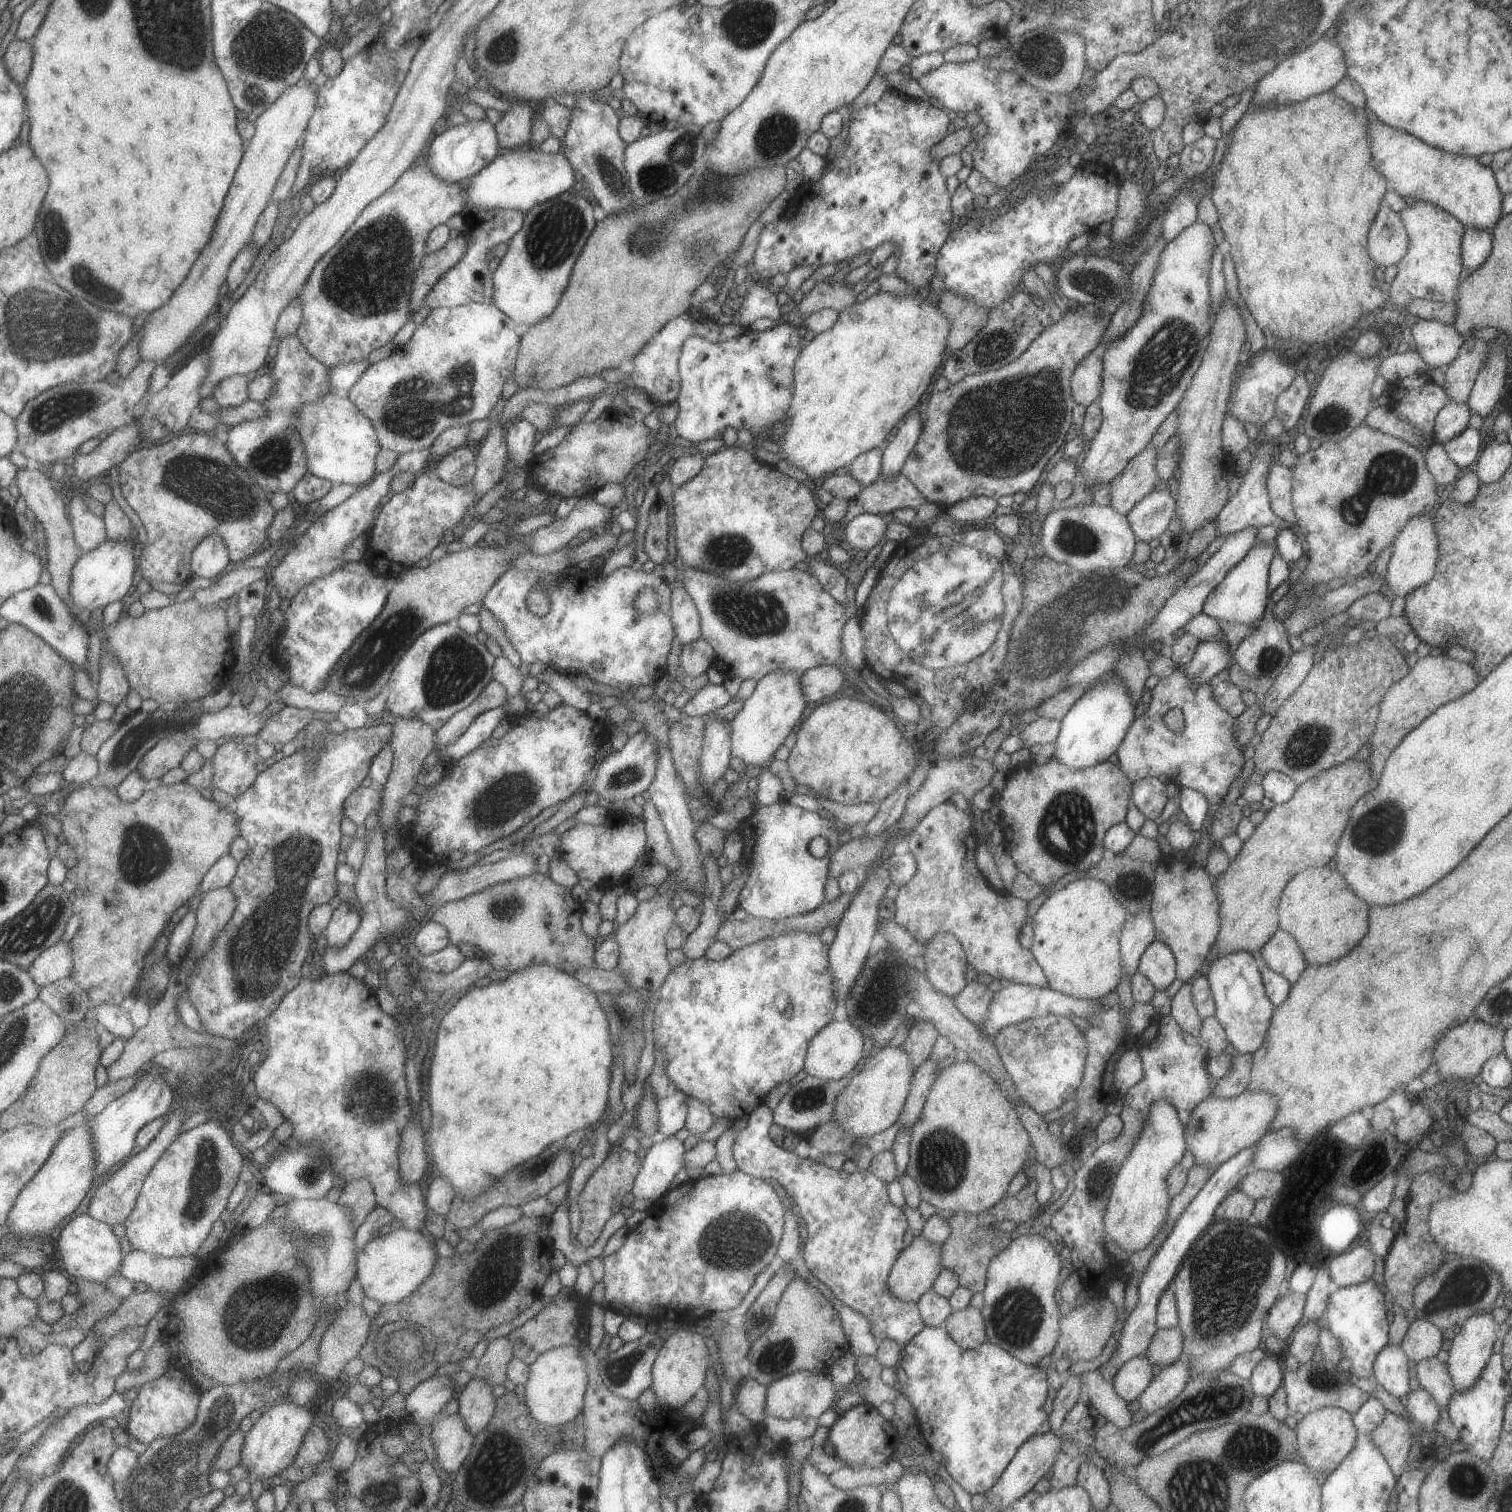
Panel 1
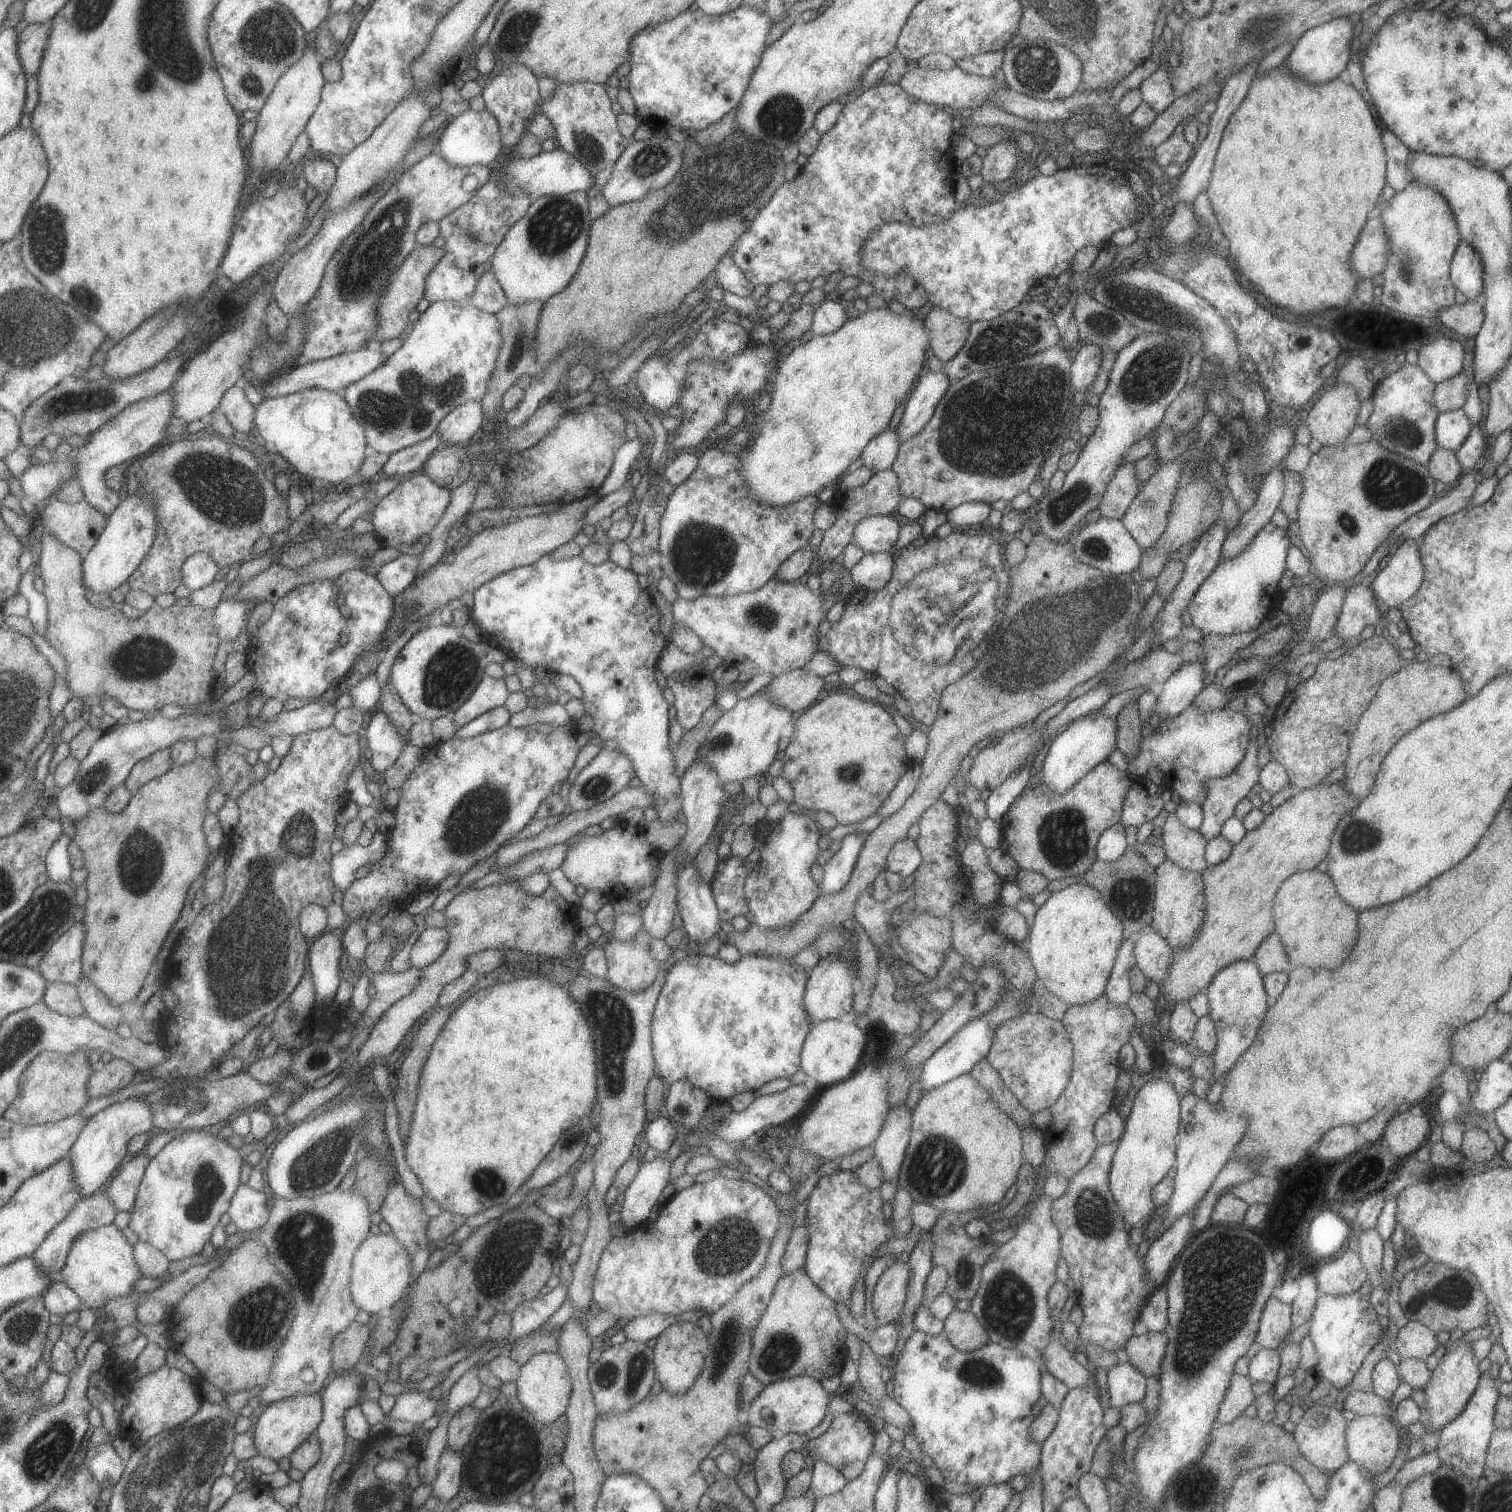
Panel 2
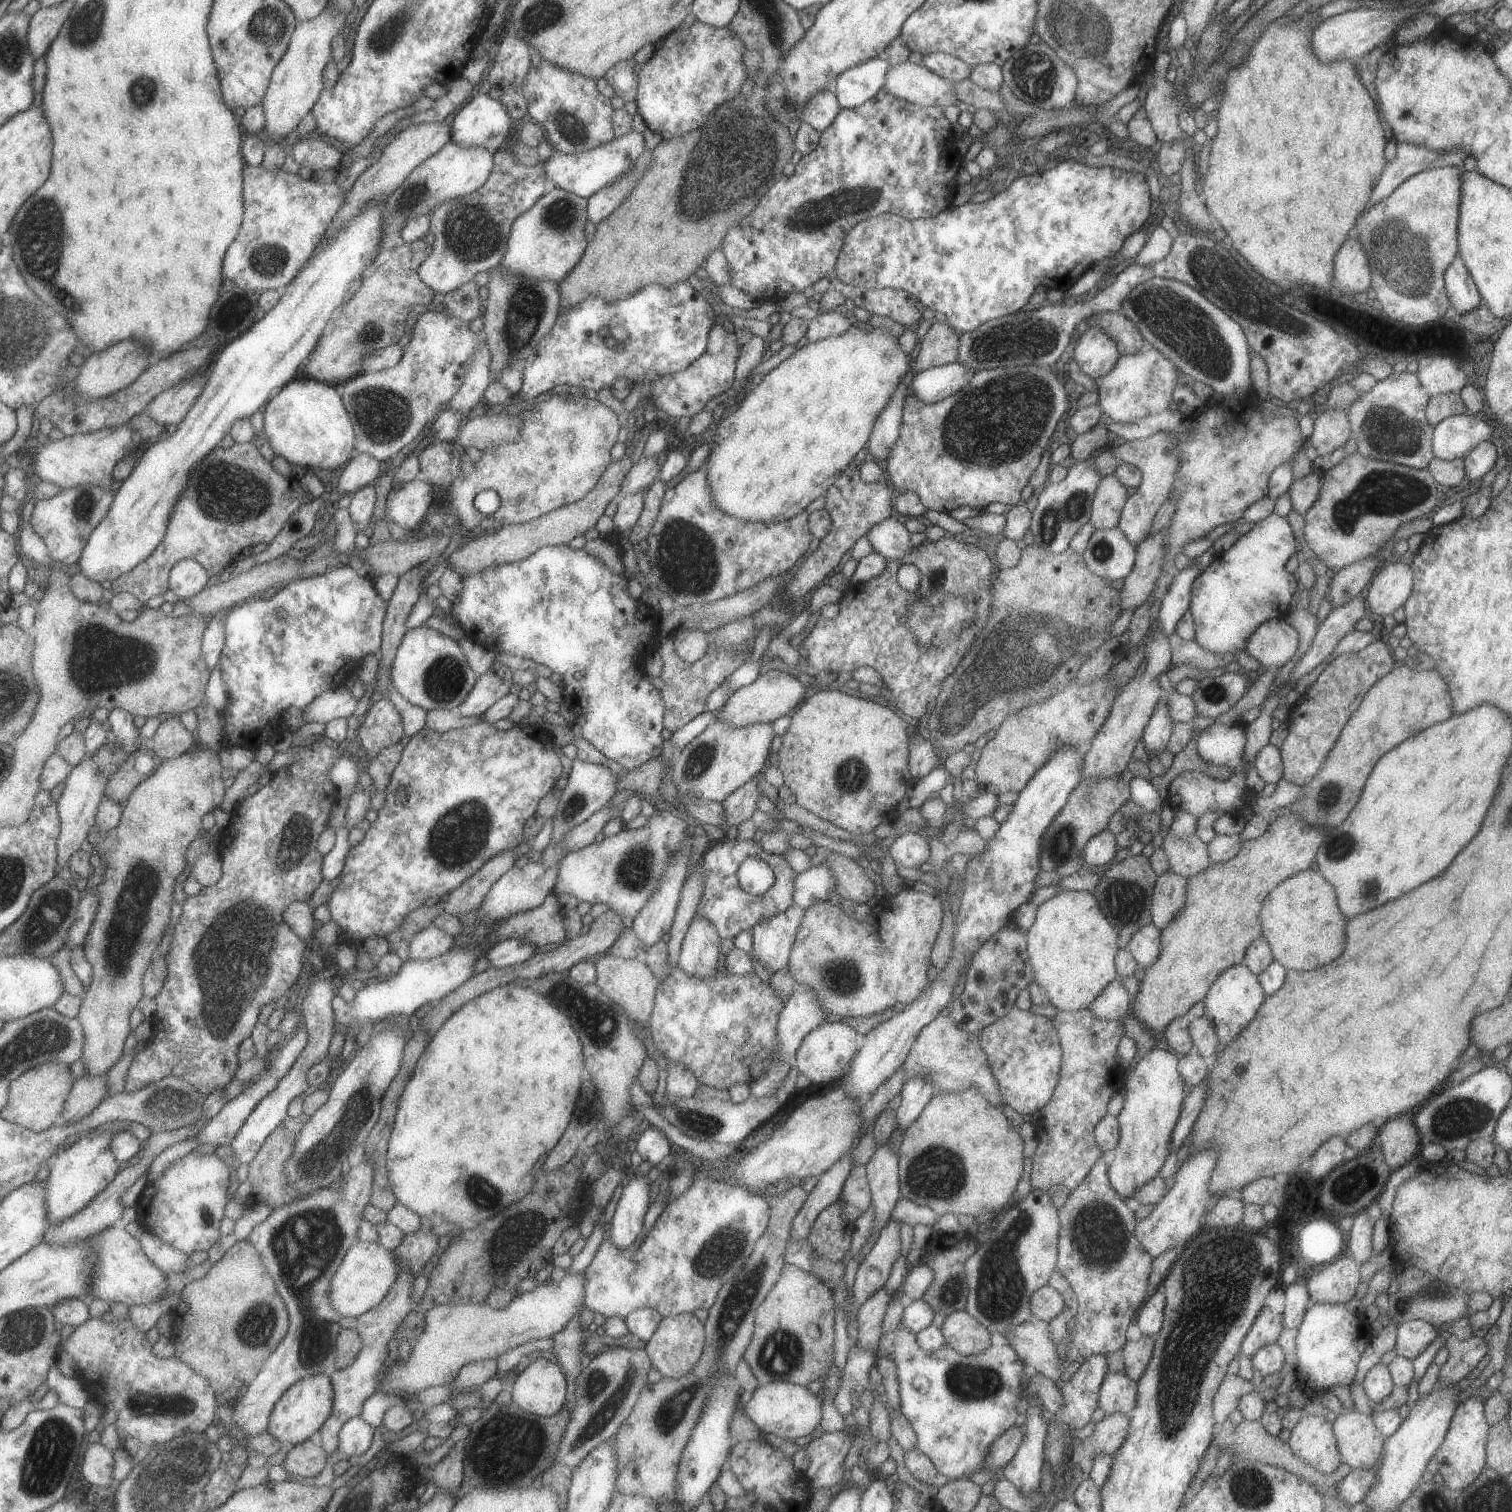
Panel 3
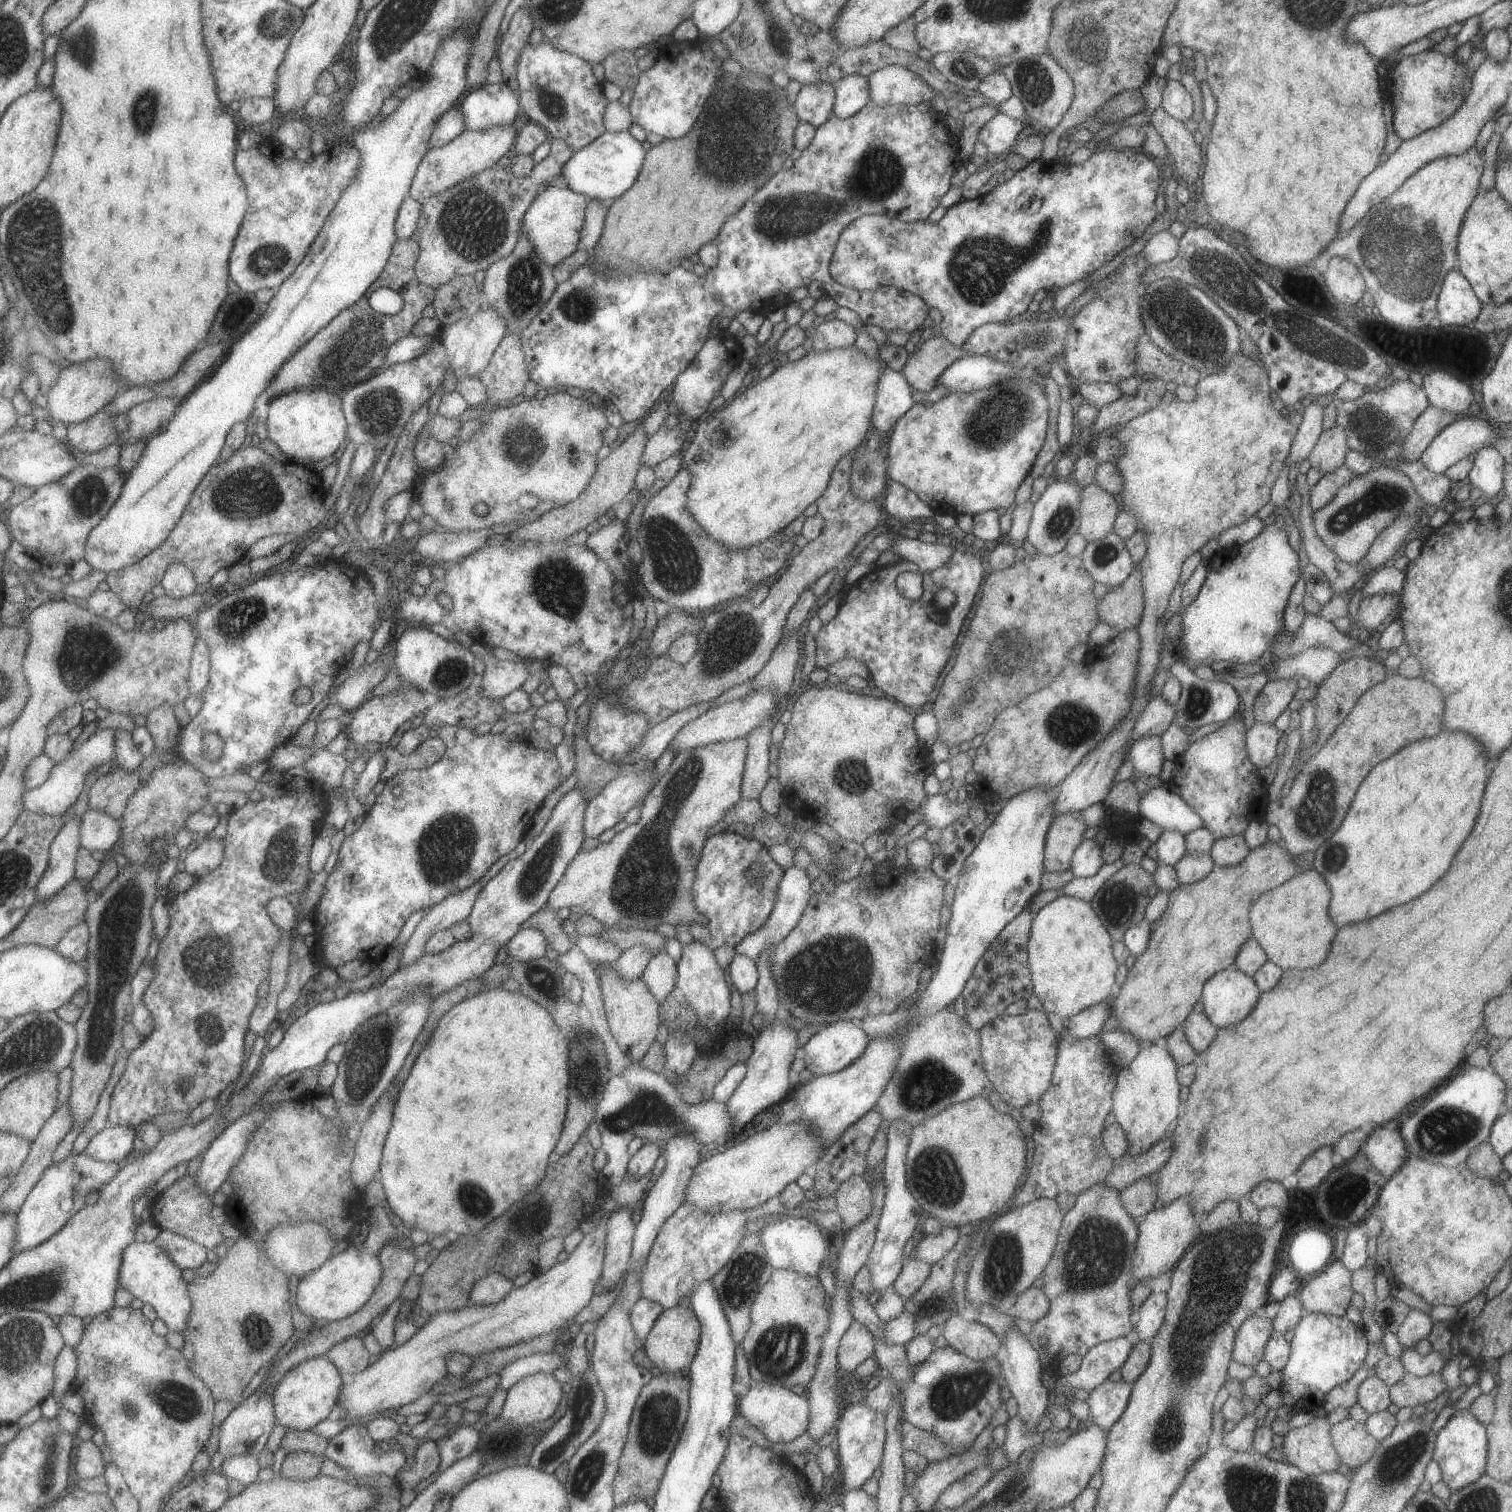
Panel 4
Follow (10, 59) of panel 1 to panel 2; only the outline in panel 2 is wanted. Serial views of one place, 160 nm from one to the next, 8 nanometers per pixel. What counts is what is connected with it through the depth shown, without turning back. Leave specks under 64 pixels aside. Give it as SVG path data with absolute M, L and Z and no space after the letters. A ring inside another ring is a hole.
M54 20L44 24L29 24L20 36L20 56L29 77L40 75L44 58L49 50L49 42L55 30Z

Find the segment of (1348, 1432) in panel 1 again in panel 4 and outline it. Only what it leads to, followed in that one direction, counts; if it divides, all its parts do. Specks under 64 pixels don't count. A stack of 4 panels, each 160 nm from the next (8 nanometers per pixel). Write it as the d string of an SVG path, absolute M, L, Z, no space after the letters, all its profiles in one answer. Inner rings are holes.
M1315 1418L1305 1426L1290 1429L1283 1443L1287 1462L1306 1475L1337 1471L1341 1458L1332 1442L1331 1426L1328 1419Z

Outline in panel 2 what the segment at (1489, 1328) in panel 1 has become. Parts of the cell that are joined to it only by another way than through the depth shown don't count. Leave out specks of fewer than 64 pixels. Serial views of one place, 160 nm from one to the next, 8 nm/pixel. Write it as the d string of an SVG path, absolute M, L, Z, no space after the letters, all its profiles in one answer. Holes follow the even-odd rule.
M1479 1333L1467 1335L1460 1341L1451 1341L1444 1358L1439 1360L1438 1367L1432 1372L1430 1382L1423 1389L1426 1399L1426 1412L1429 1414L1429 1424L1424 1424L1426 1433L1437 1435L1446 1424L1450 1424L1454 1418L1458 1418L1468 1404L1470 1396L1479 1386L1481 1378L1479 1364L1474 1360L1474 1352L1470 1350L1472 1348L1470 1341L1473 1341L1473 1337L1477 1335Z

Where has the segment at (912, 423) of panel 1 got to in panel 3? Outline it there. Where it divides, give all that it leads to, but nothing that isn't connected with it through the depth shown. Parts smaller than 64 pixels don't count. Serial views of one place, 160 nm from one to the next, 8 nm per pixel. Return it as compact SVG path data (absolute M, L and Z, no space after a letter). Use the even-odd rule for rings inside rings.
M958 361L933 366L914 375L909 392L922 403L937 403L952 396L954 391L968 384L970 374L973 373Z

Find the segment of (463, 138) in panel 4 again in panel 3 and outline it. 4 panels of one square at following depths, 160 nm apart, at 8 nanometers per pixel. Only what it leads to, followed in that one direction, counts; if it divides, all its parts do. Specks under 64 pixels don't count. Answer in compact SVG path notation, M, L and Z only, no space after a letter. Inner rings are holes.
M449 142L438 154L421 164L408 177L402 188L396 190L387 200L380 258L376 266L384 261L391 252L405 243L403 232L412 219L419 216L431 216L438 207L449 200L461 199L486 186L493 175L496 164L496 152L484 147L468 147Z

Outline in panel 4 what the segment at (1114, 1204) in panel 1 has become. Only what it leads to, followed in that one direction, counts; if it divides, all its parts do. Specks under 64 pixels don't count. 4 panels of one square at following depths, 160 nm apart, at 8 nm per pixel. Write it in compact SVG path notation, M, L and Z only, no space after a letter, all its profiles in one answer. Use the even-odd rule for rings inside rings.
M1164 1043L1145 1044L1140 1054L1124 1068L1118 1069L1117 1085L1113 1094L1113 1112L1129 1140L1125 1155L1135 1157L1150 1150L1166 1136L1182 1114L1180 1083L1177 1064Z

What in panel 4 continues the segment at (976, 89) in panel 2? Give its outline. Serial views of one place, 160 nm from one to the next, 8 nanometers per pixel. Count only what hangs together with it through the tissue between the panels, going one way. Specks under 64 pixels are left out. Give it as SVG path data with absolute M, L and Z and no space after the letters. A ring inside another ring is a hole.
M896 65L874 71L868 76L868 82L869 101L878 104L917 105L929 103L940 94L920 75Z

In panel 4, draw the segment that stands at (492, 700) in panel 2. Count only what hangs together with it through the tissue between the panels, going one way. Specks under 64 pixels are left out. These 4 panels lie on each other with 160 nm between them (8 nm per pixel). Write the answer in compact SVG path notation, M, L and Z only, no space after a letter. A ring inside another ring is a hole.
M476 643L475 651L486 664L483 680L483 695L493 699L503 699L528 682L531 672L527 661L516 663L513 660L500 660L494 654L494 647Z

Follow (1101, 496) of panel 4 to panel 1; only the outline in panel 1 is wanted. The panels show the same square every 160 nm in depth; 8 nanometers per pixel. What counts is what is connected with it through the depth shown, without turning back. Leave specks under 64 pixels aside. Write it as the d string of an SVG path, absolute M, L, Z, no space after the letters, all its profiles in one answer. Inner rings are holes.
M1148 445L1111 480L1111 506L1118 512L1127 515L1135 504L1155 490L1161 479L1156 468L1158 451Z

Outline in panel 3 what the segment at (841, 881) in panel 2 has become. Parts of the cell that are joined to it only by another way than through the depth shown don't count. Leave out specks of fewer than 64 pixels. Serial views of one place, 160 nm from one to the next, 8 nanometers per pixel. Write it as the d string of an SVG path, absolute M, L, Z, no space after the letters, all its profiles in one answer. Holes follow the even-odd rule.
M825 863L812 865L803 873L797 873L793 892L793 905L807 909L816 901L828 901L835 891L833 872Z

